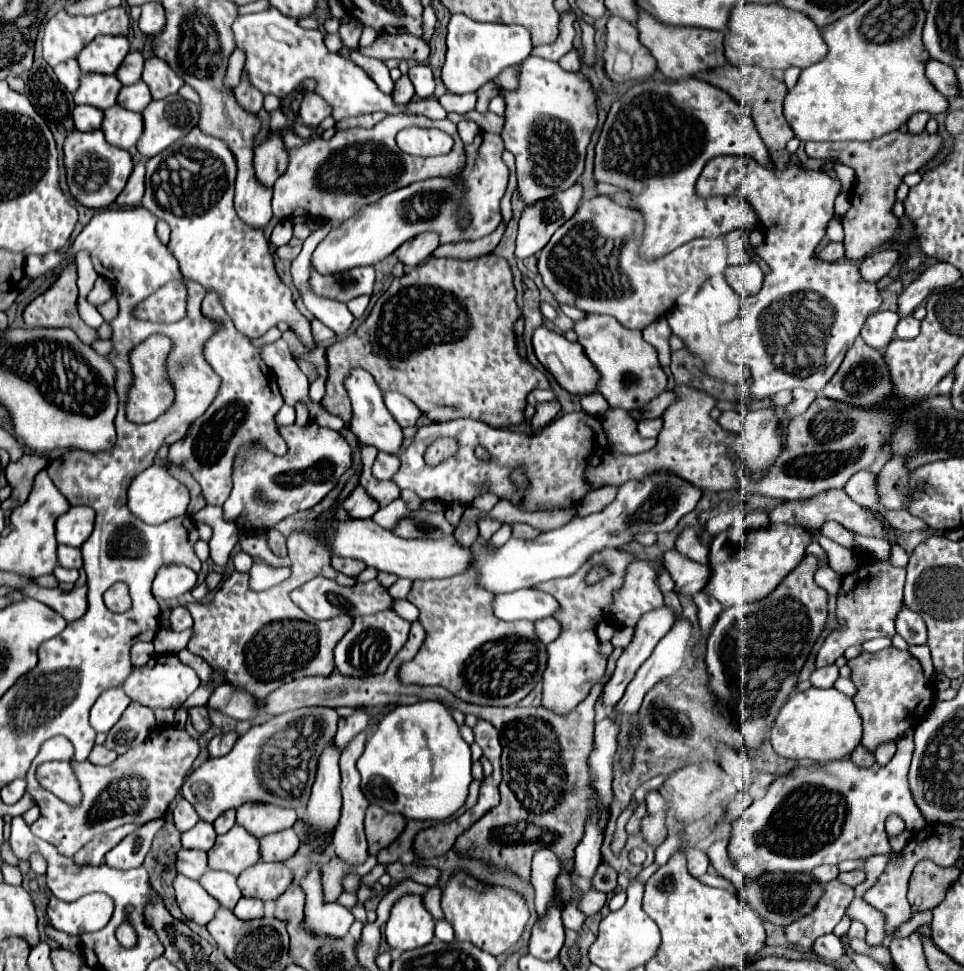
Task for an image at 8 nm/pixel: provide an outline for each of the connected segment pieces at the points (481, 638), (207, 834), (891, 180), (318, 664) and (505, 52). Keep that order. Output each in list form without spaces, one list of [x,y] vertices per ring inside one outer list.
[[[472,571],[450,579],[414,581],[408,601],[420,611],[418,621],[426,629],[426,639],[416,657],[406,661],[398,671],[398,679],[404,685],[442,685],[466,703],[508,707],[522,701],[536,687],[536,683],[542,681],[542,673],[546,669],[546,645],[534,635],[532,621],[508,623],[494,617],[490,609],[492,593],[476,585]]]
[[[198,821],[190,831],[182,833],[182,847],[184,849],[210,851],[214,843],[216,843],[216,831],[214,831],[212,823],[206,823],[206,821]]]
[[[892,131],[880,139],[858,143],[806,143],[808,157],[818,159],[834,159],[842,165],[848,165],[856,171],[856,185],[860,179],[864,181],[864,193],[860,197],[858,207],[850,207],[846,215],[842,217],[844,225],[844,245],[846,245],[846,257],[848,259],[864,259],[874,249],[882,245],[894,243],[894,237],[900,235],[900,221],[892,213],[892,207],[896,203],[896,189],[902,183],[904,175],[920,171],[928,161],[932,161],[944,147],[944,141],[940,135],[920,133],[910,135],[904,131]]]
[[[294,531],[288,537],[288,557],[292,561],[292,575],[276,587],[270,587],[266,591],[252,591],[249,575],[234,571],[222,583],[210,603],[186,603],[186,609],[194,619],[194,633],[188,649],[194,655],[206,659],[214,671],[220,671],[228,685],[250,693],[258,701],[268,697],[282,683],[290,683],[298,677],[330,675],[334,671],[332,649],[352,627],[352,617],[348,615],[318,623],[306,613],[300,613],[300,607],[290,603],[290,591],[318,575],[334,579],[344,587],[356,583],[356,579],[342,575],[340,571],[334,571],[330,567],[330,551],[326,549],[326,545],[320,543],[312,531]]]
[[[462,13],[450,17],[446,45],[448,51],[446,51],[446,63],[442,67],[442,81],[450,93],[460,93],[460,95],[478,91],[484,83],[496,79],[496,75],[502,69],[522,63],[532,53],[530,32],[525,27],[466,21],[466,15]]]

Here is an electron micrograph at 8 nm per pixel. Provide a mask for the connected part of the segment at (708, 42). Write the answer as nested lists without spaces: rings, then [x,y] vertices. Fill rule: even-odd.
[[[640,9],[640,17],[638,17],[636,27],[640,33],[640,41],[650,51],[650,55],[656,59],[658,69],[672,81],[680,81],[686,77],[694,77],[700,71],[728,65],[728,59],[724,57],[724,33],[722,31],[692,29],[692,27],[670,27],[670,25],[656,21],[654,17],[650,17],[642,9]]]

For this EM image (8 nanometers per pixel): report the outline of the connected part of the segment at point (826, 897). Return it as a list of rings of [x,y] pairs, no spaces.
[[[838,879],[824,883],[822,889],[824,893],[814,911],[798,917],[796,921],[792,921],[792,925],[784,927],[784,935],[792,945],[812,949],[812,941],[816,941],[816,937],[832,933],[834,925],[842,919],[850,901],[854,899],[854,889],[840,883]]]

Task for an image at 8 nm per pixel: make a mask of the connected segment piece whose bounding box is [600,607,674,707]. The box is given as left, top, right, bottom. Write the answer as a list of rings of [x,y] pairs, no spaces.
[[[668,607],[648,611],[640,617],[630,645],[620,655],[610,681],[604,685],[604,691],[600,695],[602,707],[612,707],[616,705],[616,701],[620,701],[624,689],[628,687],[628,681],[632,681],[632,677],[636,675],[636,669],[640,669],[640,665],[652,655],[654,647],[672,629],[672,625],[674,613]]]

